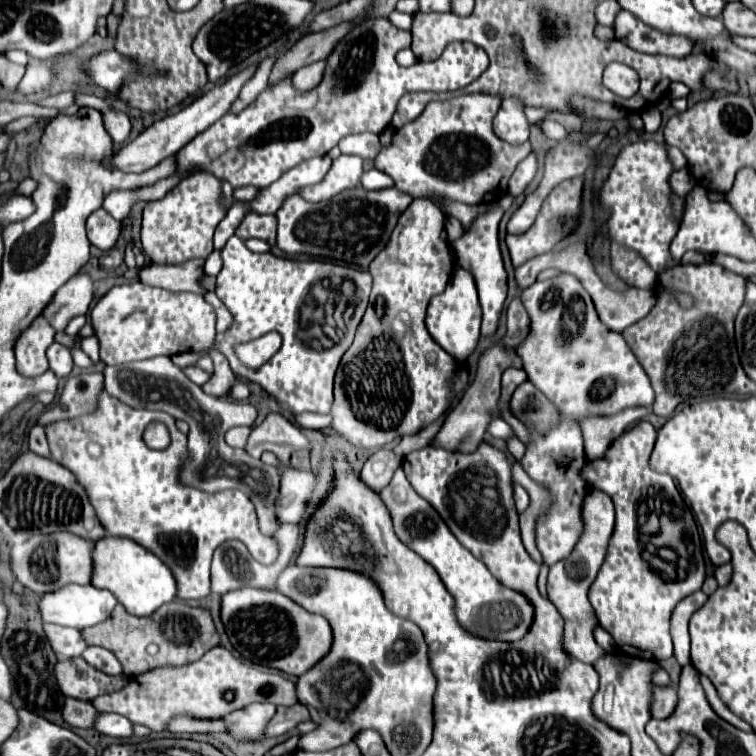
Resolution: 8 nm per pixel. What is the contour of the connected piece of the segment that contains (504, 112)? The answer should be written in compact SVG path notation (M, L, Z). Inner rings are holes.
M517 98L503 100L493 120L493 132L509 144L523 144L529 138L529 122L525 120L523 104L519 104Z

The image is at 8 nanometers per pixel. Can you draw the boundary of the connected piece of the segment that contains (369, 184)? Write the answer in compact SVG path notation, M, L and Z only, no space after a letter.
M367 170L361 176L361 186L365 190L381 190L381 188L393 186L393 180L385 172L381 172L381 170Z

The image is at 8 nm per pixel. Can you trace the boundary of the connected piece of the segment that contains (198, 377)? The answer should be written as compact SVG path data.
M195 366L195 368L187 368L187 370L183 370L185 372L185 376L189 378L189 380L193 380L195 384L199 384L199 386L203 386L211 376L207 374L207 372L203 372L199 366Z

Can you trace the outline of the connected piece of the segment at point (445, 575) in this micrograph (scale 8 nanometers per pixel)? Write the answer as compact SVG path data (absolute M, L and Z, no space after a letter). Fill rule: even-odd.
M395 472L391 482L379 492L379 496L393 518L397 538L413 552L417 552L425 562L433 562L433 568L439 572L445 588L457 602L457 618L465 630L479 638L503 642L521 640L529 632L535 616L533 604L523 594L513 592L497 582L487 566L459 544L459 540L447 528L437 510L411 488L405 472Z

